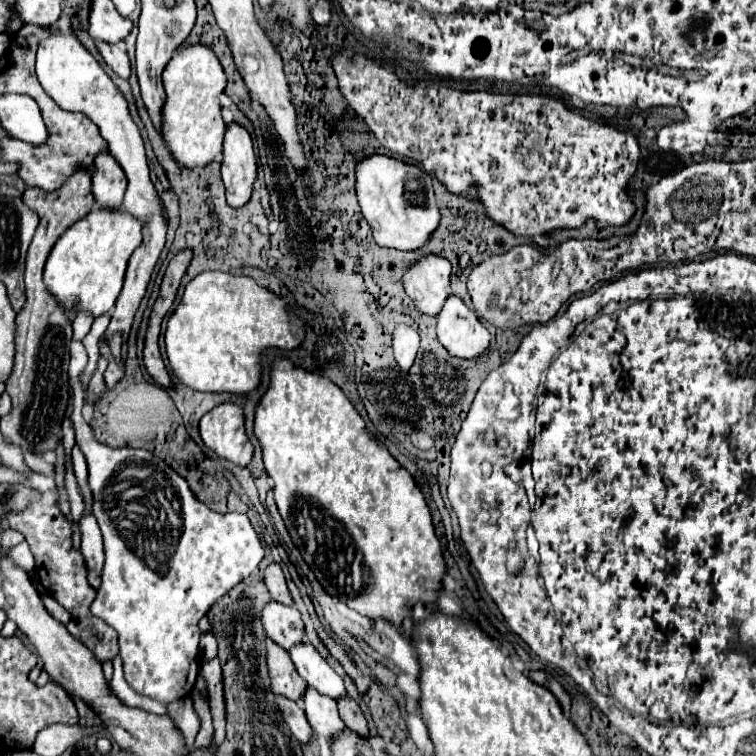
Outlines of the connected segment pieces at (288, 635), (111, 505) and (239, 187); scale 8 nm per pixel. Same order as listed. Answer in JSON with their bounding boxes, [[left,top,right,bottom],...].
[[261,601,305,651],[68,341,263,703],[221,123,257,209]]

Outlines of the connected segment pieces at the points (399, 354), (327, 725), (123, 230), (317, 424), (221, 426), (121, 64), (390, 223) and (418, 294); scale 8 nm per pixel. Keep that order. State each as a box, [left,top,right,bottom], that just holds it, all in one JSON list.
[[393,325,419,371],[303,687,345,741],[45,207,143,317],[255,359,447,629],[199,405,255,467],[97,43,131,79],[355,155,439,251],[403,255,451,317]]

